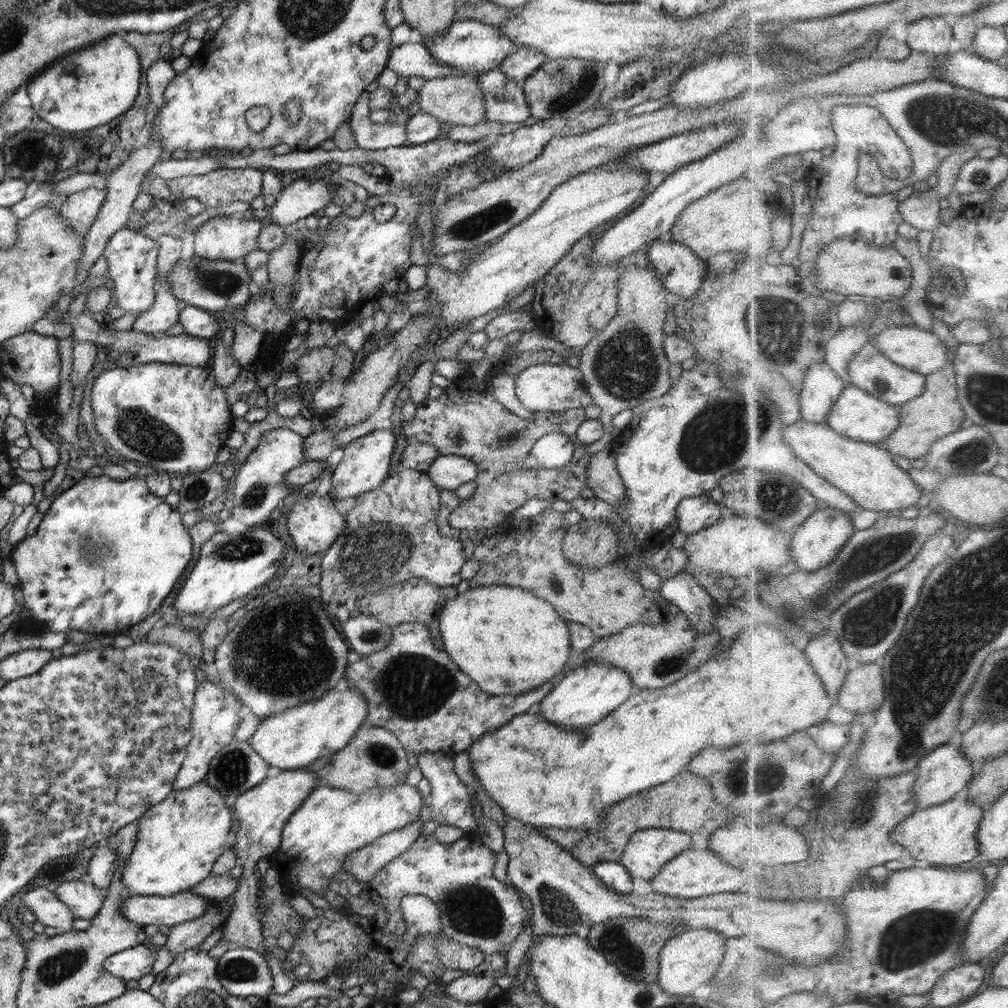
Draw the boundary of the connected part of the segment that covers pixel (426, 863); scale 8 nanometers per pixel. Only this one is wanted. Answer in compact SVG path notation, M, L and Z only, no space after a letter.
M432 833L421 834L406 852L400 854L400 857L392 860L392 862L388 862L387 866L380 869L380 872L377 872L369 880L370 896L386 911L388 921L385 928L390 932L400 935L407 931L407 924L401 909L401 898L408 895L424 895L435 902L435 905L439 908L442 934L464 946L472 946L483 954L483 961L474 969L463 971L446 968L439 959L439 950L435 945L435 938L429 934L416 937L416 942L409 950L407 961L415 970L426 976L430 982L445 986L464 975L487 974L506 968L506 954L518 934L522 932L522 926L529 917L526 908L520 903L520 895L516 893L516 888L512 884L508 885L506 882L497 880L492 875L494 864L494 852L484 844L482 845L480 838L472 840L466 834L460 840L446 844L434 839Z

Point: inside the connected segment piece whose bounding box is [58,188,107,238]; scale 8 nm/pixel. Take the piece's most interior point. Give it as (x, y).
(79, 210)

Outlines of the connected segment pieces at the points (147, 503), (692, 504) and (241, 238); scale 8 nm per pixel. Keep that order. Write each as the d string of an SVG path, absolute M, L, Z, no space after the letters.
M104 474L97 477L90 476L82 478L74 486L61 492L45 512L36 532L17 542L8 556L16 567L18 584L24 593L24 605L25 609L30 611L30 618L42 622L47 631L64 633L67 630L81 630L95 635L124 633L130 630L132 626L143 622L161 607L166 597L174 590L174 586L180 580L184 569L192 560L192 541L189 530L184 527L182 519L180 519L181 514L177 508L166 503L165 499L153 495L144 477L136 476L125 481L115 481Z
M717 496L688 497L677 506L675 520L681 532L696 534L724 516L724 510Z
M215 214L194 233L194 252L200 258L206 258L206 260L242 262L252 250L258 250L257 236L262 226L262 222L249 220L242 215L221 217Z

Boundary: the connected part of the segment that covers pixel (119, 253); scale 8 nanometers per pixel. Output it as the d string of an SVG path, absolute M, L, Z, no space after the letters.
M126 227L117 230L106 244L104 258L109 266L108 280L114 294L114 305L125 310L125 313L136 313L139 317L155 301L155 282L157 281L158 244L142 233Z

